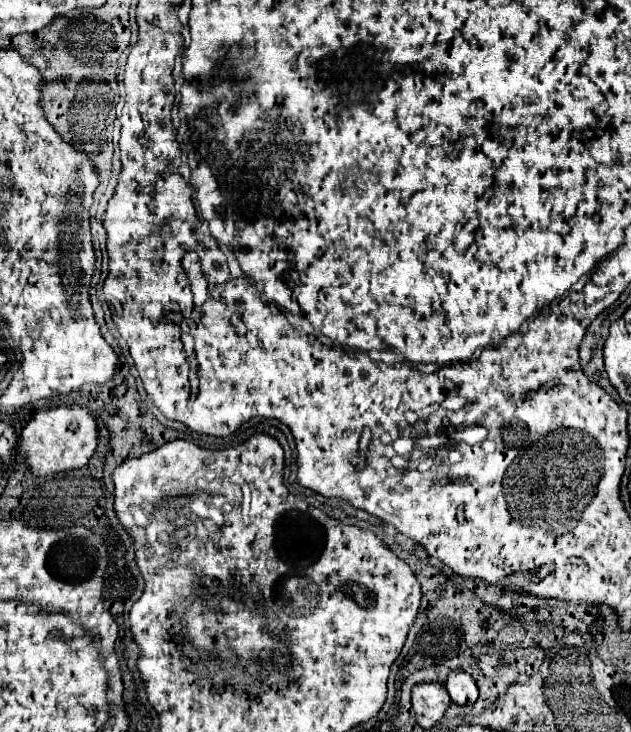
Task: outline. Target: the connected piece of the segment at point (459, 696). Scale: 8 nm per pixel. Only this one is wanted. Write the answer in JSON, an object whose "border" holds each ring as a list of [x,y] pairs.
{"border":[[[452,670],[444,682],[452,702],[460,704],[460,706],[466,706],[466,704],[474,704],[476,698],[478,698],[478,688],[476,688],[476,682],[474,678],[464,672],[464,670]]]}

